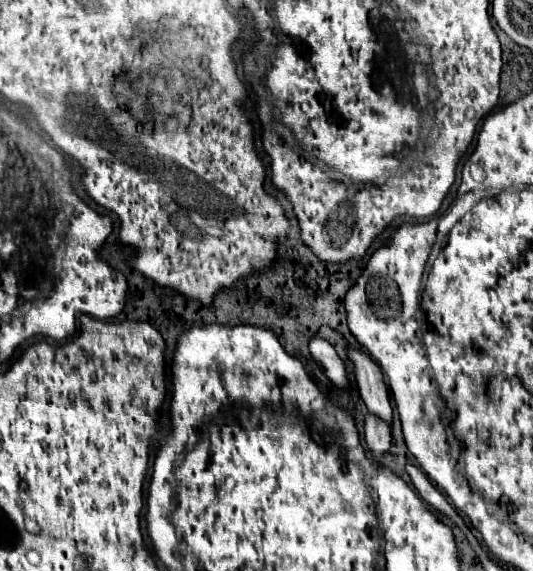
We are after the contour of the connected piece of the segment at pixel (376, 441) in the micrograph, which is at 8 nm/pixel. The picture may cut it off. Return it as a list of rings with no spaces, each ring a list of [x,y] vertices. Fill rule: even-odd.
[[[368,413],[366,415],[366,425],[364,425],[364,439],[366,445],[370,447],[372,455],[376,461],[380,461],[380,457],[390,449],[392,439],[390,439],[390,425],[384,423],[384,419]]]

